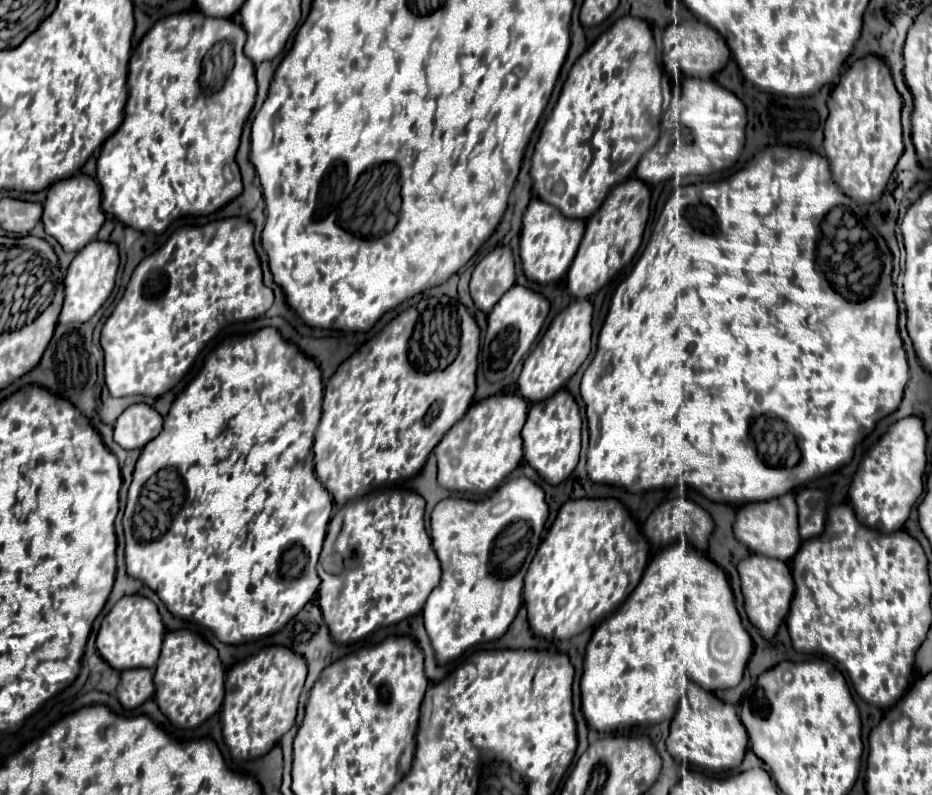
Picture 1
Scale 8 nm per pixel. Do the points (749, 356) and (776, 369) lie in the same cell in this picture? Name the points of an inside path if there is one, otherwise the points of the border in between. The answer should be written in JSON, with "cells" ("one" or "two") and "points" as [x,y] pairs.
{"cells":"one","points":[[767,370]]}

